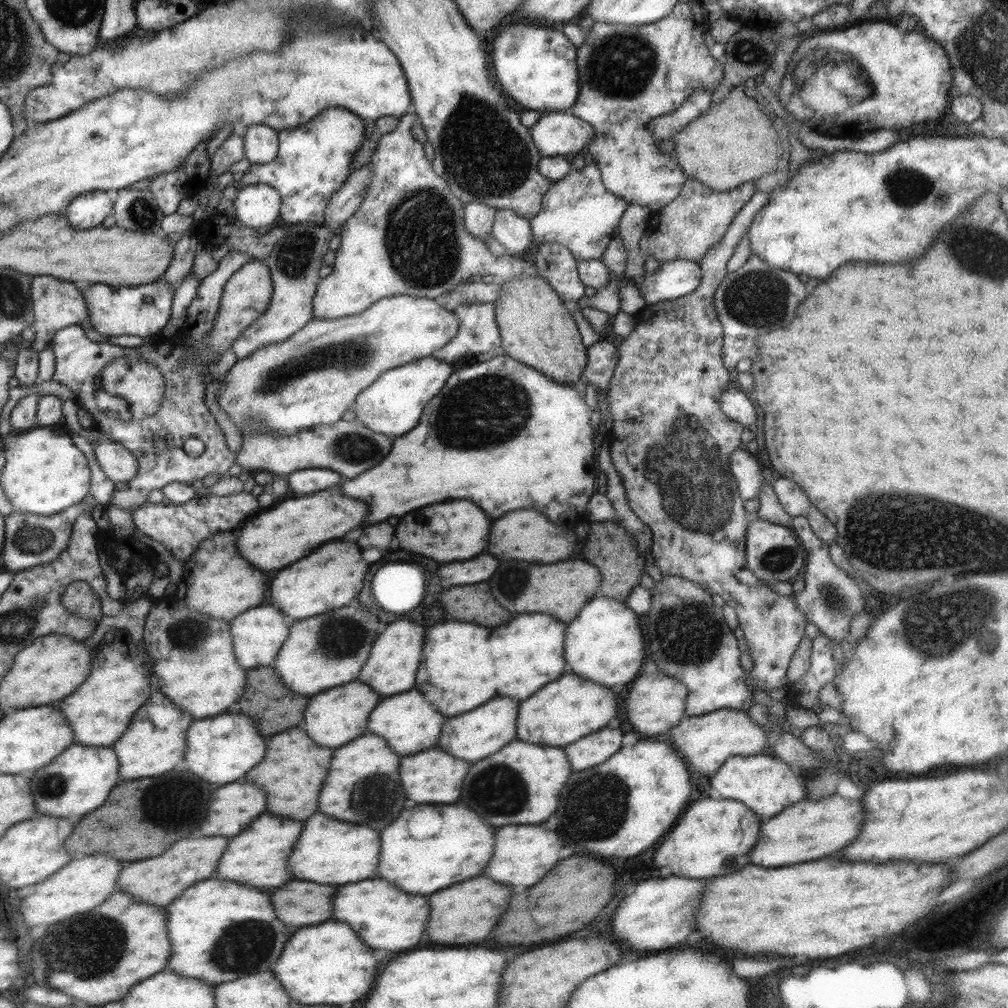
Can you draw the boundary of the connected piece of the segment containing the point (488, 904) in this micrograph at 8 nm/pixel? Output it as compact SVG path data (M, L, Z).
M486 876L454 884L446 890L430 894L430 918L426 922L426 934L438 944L470 944L486 938L488 932L498 924L500 916L508 910L510 888L498 882L490 882Z

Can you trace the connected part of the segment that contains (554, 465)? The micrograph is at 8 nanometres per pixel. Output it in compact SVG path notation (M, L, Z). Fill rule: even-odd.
M506 353L458 368L424 407L418 430L414 428L406 436L395 437L390 456L374 466L372 472L366 470L356 480L346 480L338 490L348 498L356 496L356 500L368 504L370 512L364 526L446 500L472 500L492 518L502 518L512 510L532 508L548 516L554 524L579 524L590 498L597 492L595 440L602 433L592 428L591 410L584 397L576 388L552 380Z

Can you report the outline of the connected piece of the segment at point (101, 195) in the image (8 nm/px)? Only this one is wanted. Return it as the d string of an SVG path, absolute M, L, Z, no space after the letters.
M92 190L74 198L64 214L70 226L86 230L102 226L103 220L113 212L114 205L113 193L106 190Z

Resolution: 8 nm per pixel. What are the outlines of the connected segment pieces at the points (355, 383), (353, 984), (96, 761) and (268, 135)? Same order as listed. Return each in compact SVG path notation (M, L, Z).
M392 295L377 300L361 313L336 319L312 319L304 328L279 343L270 343L230 368L224 385L217 394L220 408L233 420L243 438L255 437L253 428L244 428L246 420L260 420L275 436L292 436L298 430L318 424L334 424L354 404L356 396L372 384L386 370L430 356L458 334L460 319L448 311L438 299L418 298L412 295Z
M328 920L320 926L300 928L288 942L274 966L274 975L295 1005L344 1006L360 1000L372 990L376 960L368 946L362 946L354 930L344 922Z
M72 743L51 764L36 771L30 778L30 794L34 798L37 813L68 818L70 822L77 824L80 819L106 802L119 780L120 765L112 747Z
M256 123L242 130L245 157L254 165L266 164L278 154L279 132L266 123Z

